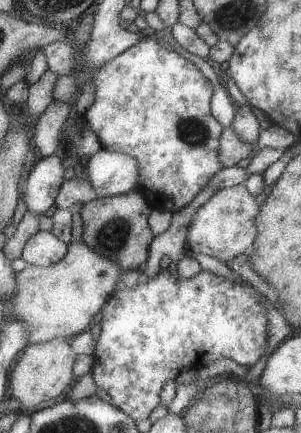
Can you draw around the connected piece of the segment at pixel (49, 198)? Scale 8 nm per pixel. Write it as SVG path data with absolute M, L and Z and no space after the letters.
M57 155L43 157L33 170L30 170L27 189L25 190L26 207L43 215L53 205L65 181L63 161Z

